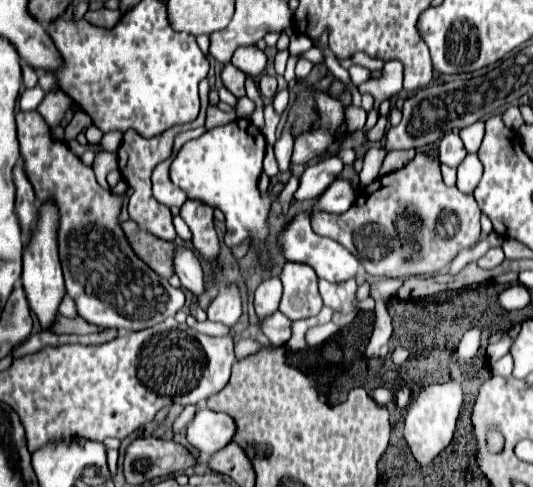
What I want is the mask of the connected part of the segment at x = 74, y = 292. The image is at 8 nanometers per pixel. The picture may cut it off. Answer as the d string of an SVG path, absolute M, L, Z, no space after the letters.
M38 111L16 113L16 125L24 169L36 197L44 201L54 193L60 209L60 261L66 293L72 297L78 317L96 327L140 331L176 315L186 297L182 289L168 285L132 253L118 225L122 199L102 189L92 167L84 165L62 141L50 139L50 127Z

